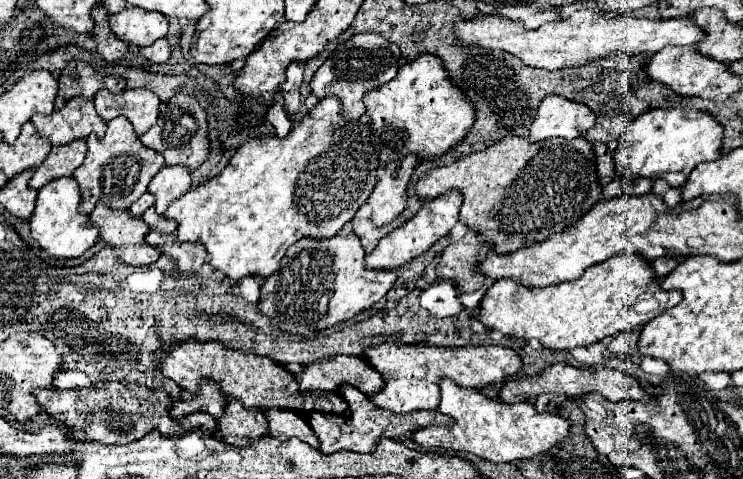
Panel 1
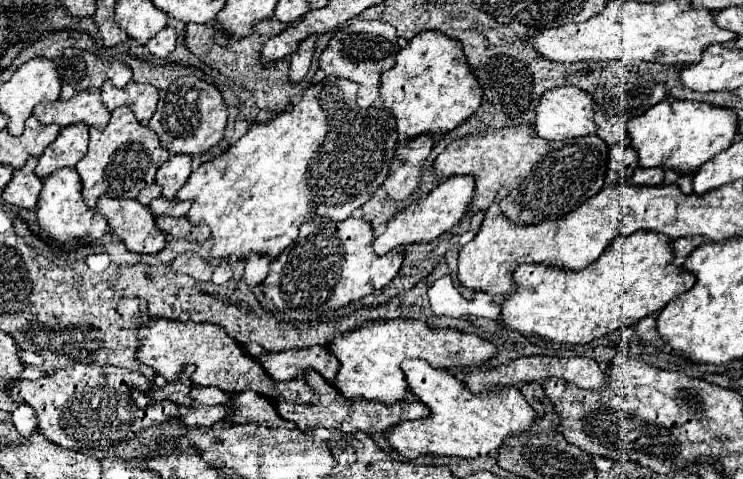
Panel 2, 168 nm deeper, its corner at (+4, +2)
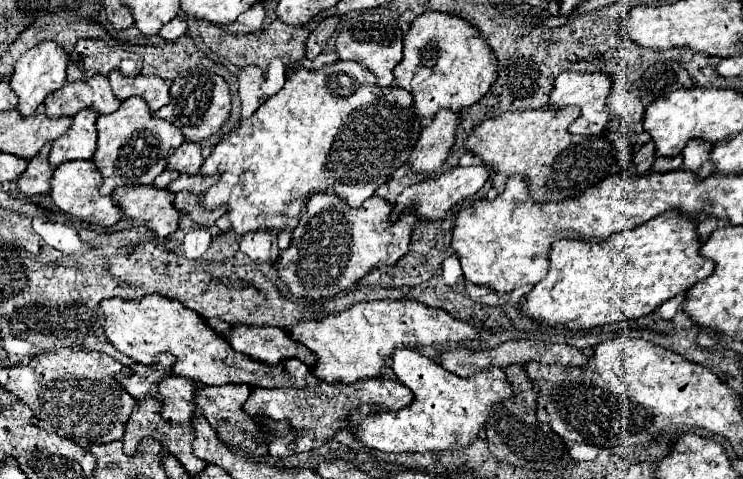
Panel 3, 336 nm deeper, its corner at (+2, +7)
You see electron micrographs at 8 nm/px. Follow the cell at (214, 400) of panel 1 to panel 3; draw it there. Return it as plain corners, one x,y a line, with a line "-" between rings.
118,374
118,382
122,384
122,388
126,388
126,392
130,392
130,396
134,396
136,400
142,400
146,394
154,394
156,396
156,382
144,382
144,376
140,374
132,374
132,376
124,376

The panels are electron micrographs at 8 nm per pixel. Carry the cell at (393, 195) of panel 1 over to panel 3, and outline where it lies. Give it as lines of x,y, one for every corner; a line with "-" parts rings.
440,110
434,122
426,126
416,142
410,158
410,166
416,172
436,172
448,158
458,130
460,114
452,110

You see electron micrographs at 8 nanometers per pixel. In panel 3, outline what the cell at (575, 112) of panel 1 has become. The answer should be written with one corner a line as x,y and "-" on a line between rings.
562,72
556,78
554,90
550,94
550,106
552,108
564,108
564,106
580,106
582,116
572,122
572,132
574,134
600,134
604,126
608,124
608,112
606,112
606,98
610,94
612,80
604,72

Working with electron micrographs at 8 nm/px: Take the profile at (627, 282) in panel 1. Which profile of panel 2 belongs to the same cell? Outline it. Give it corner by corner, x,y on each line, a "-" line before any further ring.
638,231
628,237
618,237
614,243
608,245
608,249
600,255
598,261
588,265
582,271
562,271
556,267
542,265
520,265
514,271
514,287
516,291
512,295
506,295
500,303
502,309
502,321
520,335
538,335
546,337
556,343
570,343
570,345
584,345
592,339
598,339
606,333
612,333
624,325
634,325
640,319
658,313
664,309
666,303
682,295
684,291
692,289
694,275
680,271
672,263
674,255
670,249
670,239
656,235
652,231

